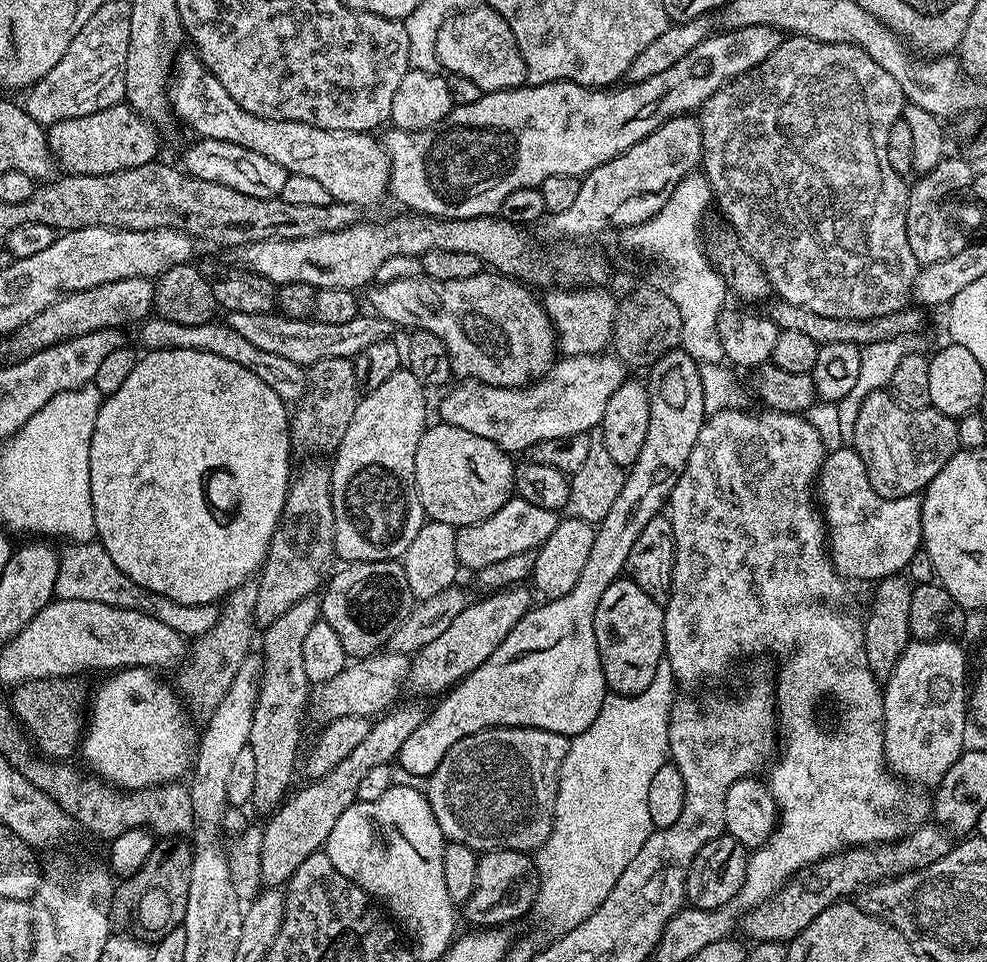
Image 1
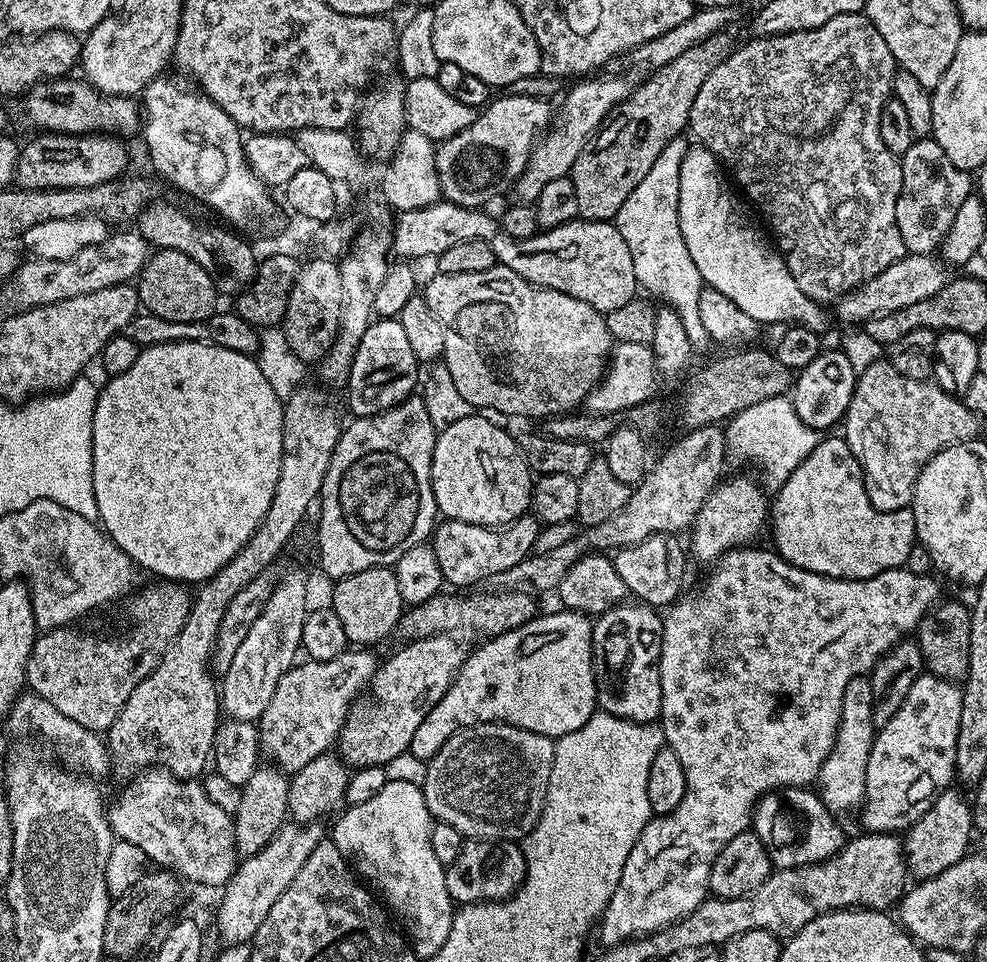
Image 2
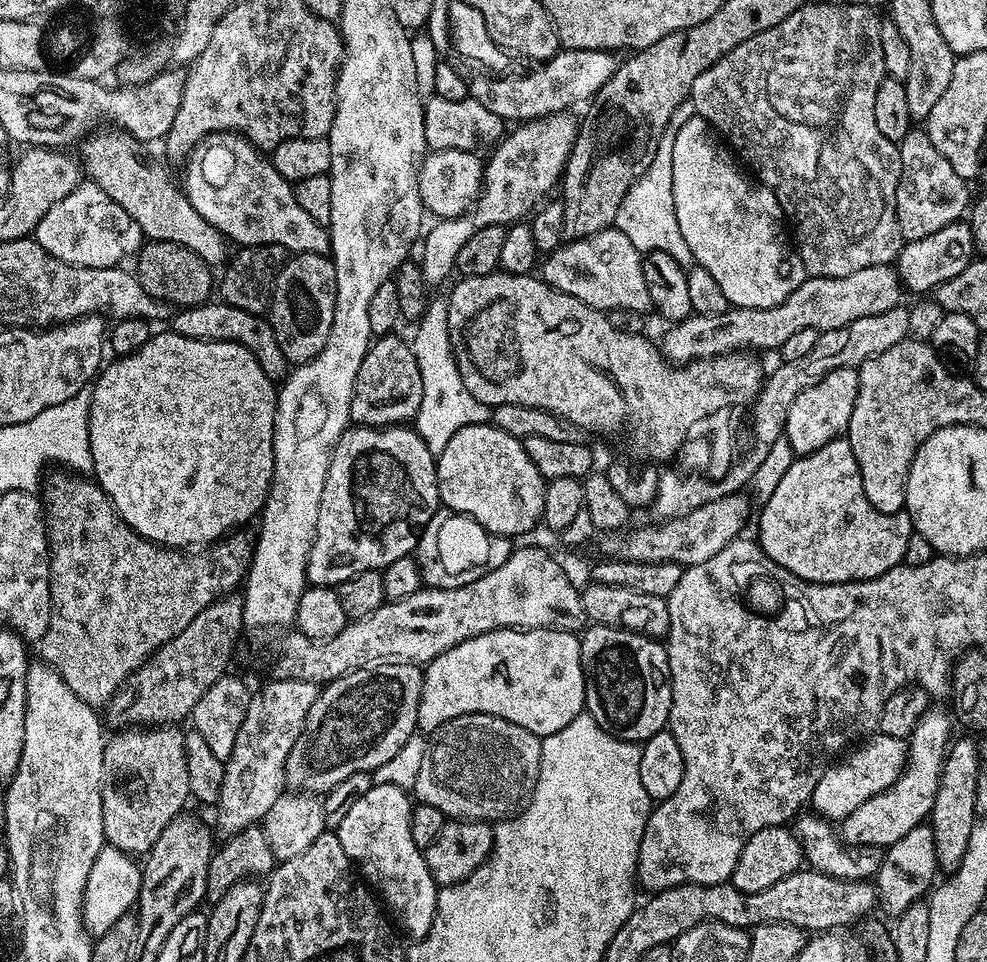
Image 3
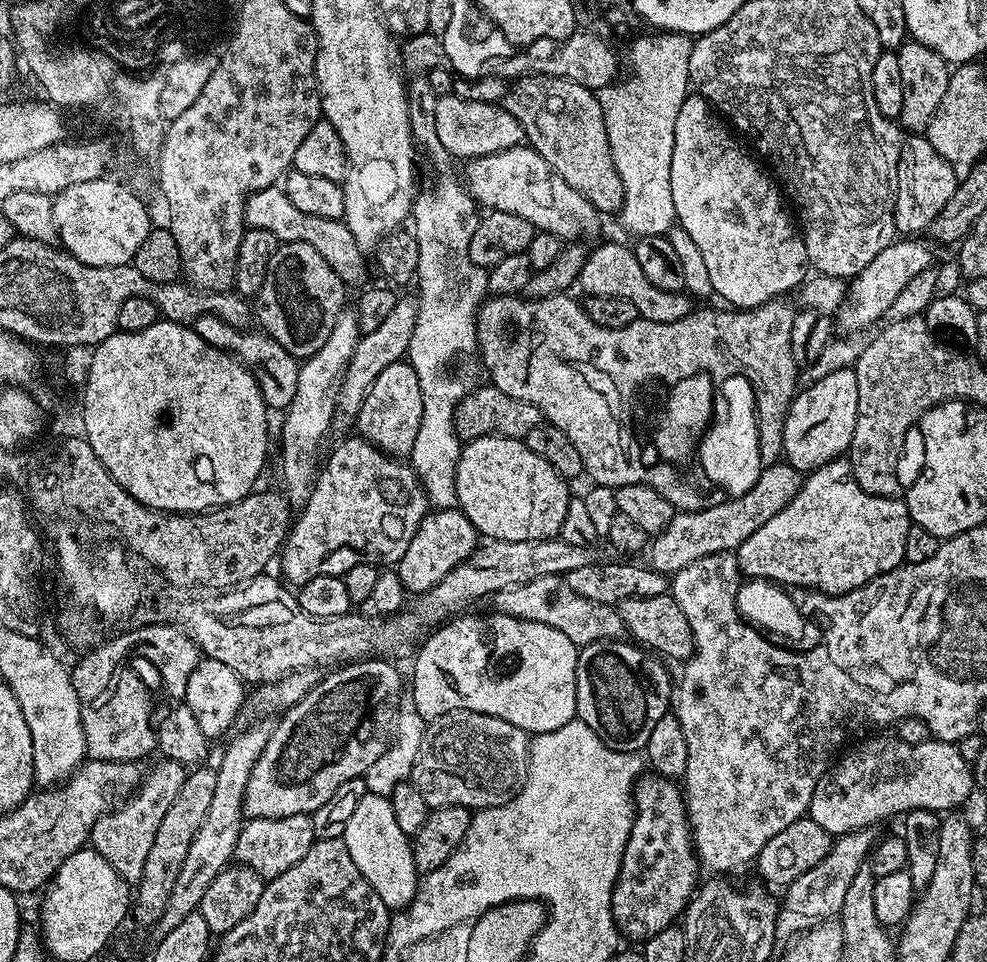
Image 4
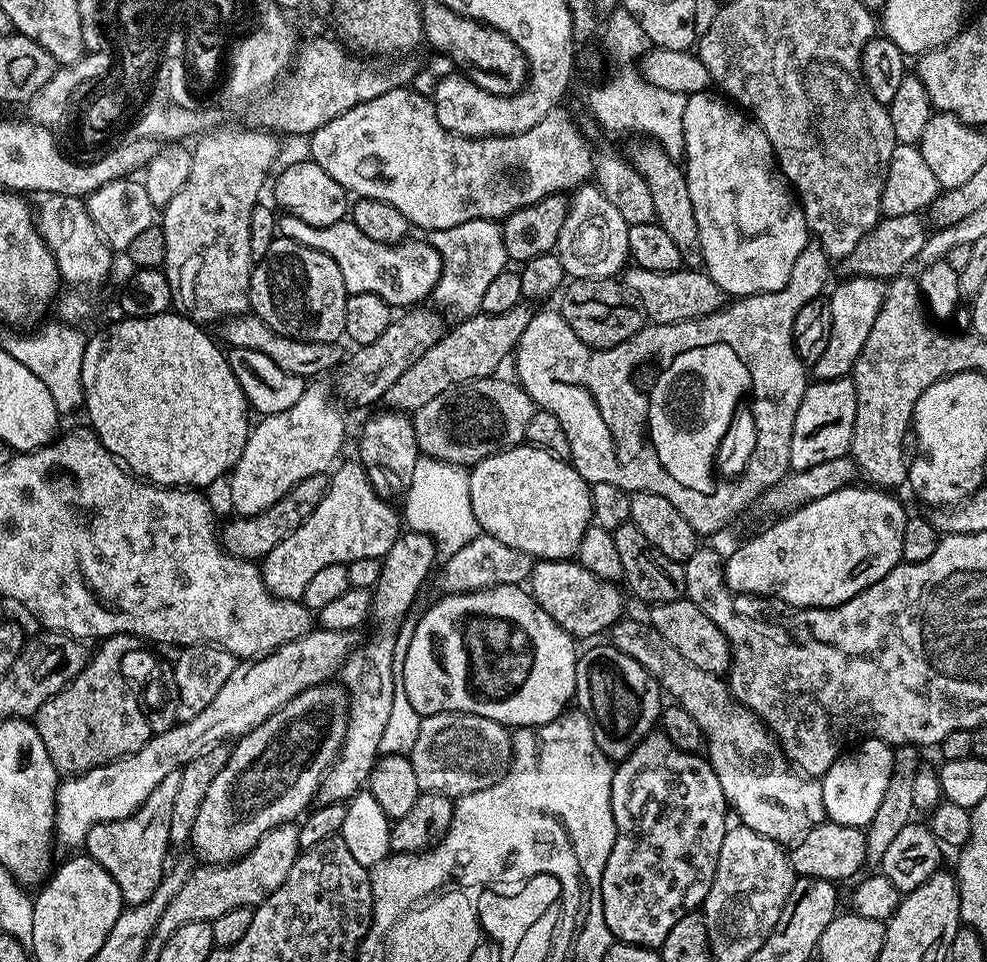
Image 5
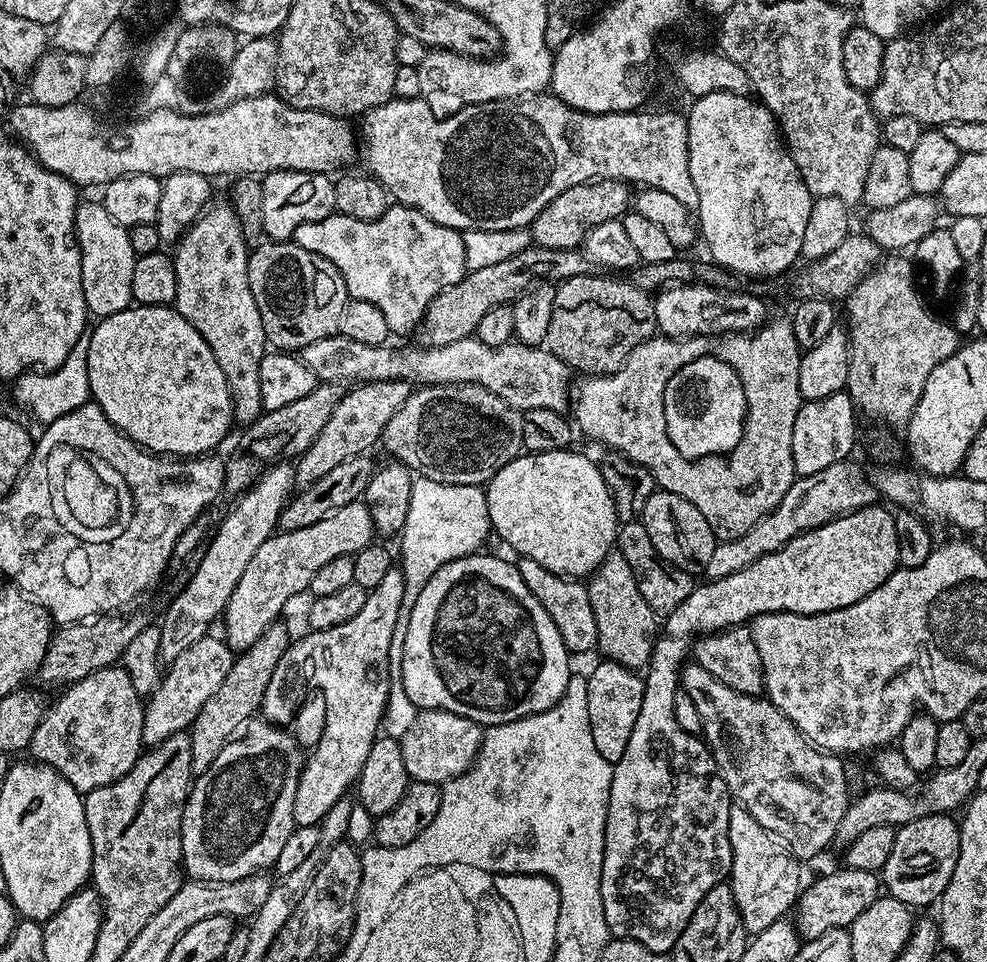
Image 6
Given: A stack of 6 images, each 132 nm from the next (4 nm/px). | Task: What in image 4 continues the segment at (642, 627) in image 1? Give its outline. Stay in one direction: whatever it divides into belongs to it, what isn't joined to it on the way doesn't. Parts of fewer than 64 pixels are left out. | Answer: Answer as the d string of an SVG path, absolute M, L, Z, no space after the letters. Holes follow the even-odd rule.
M627 639L599 640L583 645L576 658L576 714L586 722L606 746L623 752L640 752L647 749L650 733L658 718L669 715L670 701L674 696L674 680L664 669L665 661L657 658L651 651L629 642Z

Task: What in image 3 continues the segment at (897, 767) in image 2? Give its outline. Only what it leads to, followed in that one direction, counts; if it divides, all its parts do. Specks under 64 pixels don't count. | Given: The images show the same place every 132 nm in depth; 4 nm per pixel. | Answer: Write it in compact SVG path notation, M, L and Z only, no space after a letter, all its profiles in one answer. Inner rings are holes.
M929 707L924 716L917 722L916 728L907 741L907 764L900 777L887 790L875 794L842 821L842 839L845 845L874 844L877 848L887 849L889 844L898 842L898 838L910 834L910 830L914 830L914 826L925 823L931 817L934 798L938 794L940 768L944 764L944 758L953 736L951 718L940 708Z

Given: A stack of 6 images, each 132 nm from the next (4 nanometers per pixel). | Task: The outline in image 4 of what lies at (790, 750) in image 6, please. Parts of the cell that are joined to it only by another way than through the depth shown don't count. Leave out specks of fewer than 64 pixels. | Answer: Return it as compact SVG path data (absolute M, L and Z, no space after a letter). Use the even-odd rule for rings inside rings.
M563 575L534 578L525 584L502 589L495 594L494 601L497 613L554 626L554 630L562 630L562 634L566 634L566 638L570 638L570 642L574 642L577 646L593 644L599 640L618 640L626 632L616 606L590 602L590 598L582 598L577 592L570 590L568 581Z

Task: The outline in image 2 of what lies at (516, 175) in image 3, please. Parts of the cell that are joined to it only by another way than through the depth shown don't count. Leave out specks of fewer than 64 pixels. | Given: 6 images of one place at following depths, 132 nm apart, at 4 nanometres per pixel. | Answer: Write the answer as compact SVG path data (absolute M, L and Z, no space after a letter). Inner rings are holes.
M604 74L590 76L573 83L576 85L569 90L560 112L558 108L558 113L543 133L542 141L539 141L532 149L523 174L515 182L515 199L519 203L534 204L547 183L571 173L578 154L581 153L590 137L603 127L611 112L619 107L636 85L635 79L626 79L616 74L600 75Z

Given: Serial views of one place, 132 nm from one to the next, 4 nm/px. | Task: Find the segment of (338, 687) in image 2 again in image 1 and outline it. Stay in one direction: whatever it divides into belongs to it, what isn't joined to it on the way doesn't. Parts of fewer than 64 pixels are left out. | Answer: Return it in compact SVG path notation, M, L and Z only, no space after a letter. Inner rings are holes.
M381 650L375 656L366 656L349 663L330 682L319 685L310 696L310 716L319 722L337 720L347 716L375 717L393 703L396 690L407 677L409 657L402 652ZM389 703L389 704L388 704ZM388 704L388 705L387 705ZM376 712L376 713L375 713Z

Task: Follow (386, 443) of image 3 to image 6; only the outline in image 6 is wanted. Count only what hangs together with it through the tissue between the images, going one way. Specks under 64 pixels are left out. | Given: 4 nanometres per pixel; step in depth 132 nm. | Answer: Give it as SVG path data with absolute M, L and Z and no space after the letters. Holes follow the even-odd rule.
M362 502L342 506L324 520L314 522L314 526L273 533L250 558L245 573L230 594L230 602L226 602L222 617L224 643L236 654L254 646L269 626L281 619L280 611L296 595L307 591L310 579L314 578L319 567L332 558L355 555L355 552L373 543L375 534L370 510Z

